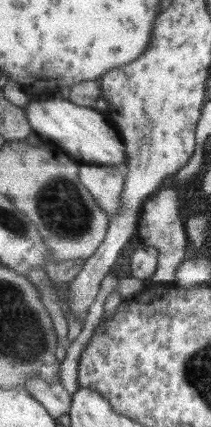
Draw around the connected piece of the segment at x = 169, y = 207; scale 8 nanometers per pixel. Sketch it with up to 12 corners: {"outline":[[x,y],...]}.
{"outline":[[171,186],[142,203],[135,232],[157,249],[146,283],[171,285],[189,247]]}

